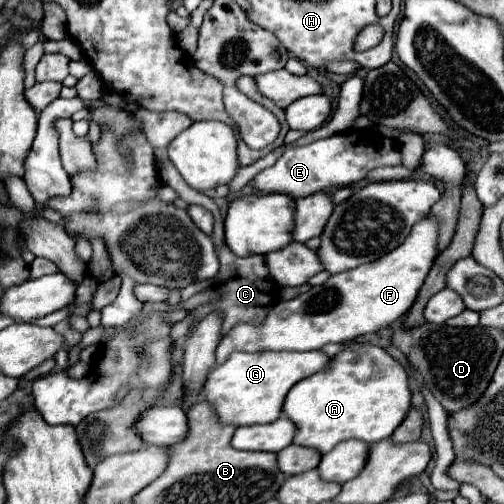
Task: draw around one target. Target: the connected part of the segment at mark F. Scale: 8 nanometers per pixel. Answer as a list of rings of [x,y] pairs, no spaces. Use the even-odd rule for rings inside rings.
[[[428,215],[416,223],[408,239],[388,255],[352,271],[336,273],[324,285],[312,287],[292,301],[280,301],[260,327],[248,323],[236,325],[216,349],[218,363],[224,363],[234,351],[314,351],[328,343],[344,343],[358,335],[388,327],[406,315],[424,285],[438,255],[438,229],[440,221],[434,215]]]

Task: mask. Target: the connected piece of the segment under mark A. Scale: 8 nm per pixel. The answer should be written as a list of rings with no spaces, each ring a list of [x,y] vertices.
[[[356,343],[332,357],[328,369],[298,381],[286,397],[284,415],[298,427],[294,443],[302,447],[314,447],[324,455],[346,439],[362,439],[366,443],[388,439],[392,431],[400,425],[400,419],[408,415],[408,407],[412,407],[412,391],[408,387],[408,375],[404,367],[382,347],[374,347],[370,343]]]

